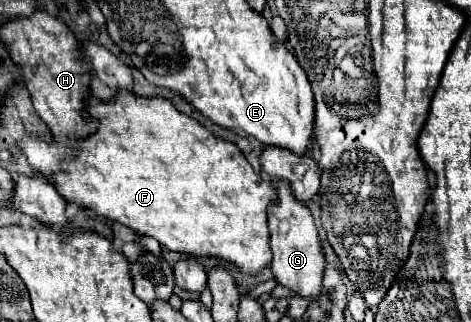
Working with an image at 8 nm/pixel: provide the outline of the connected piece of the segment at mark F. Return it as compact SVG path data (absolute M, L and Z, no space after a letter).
M119 89L107 103L89 93L87 113L99 121L95 133L87 139L69 143L47 141L41 137L21 137L17 147L27 163L45 179L55 183L65 201L89 209L109 221L123 223L141 235L155 237L171 251L191 257L221 257L235 263L243 273L259 273L271 261L267 205L275 201L275 187L253 171L237 145L215 137L193 117L179 113L169 99L139 97Z

